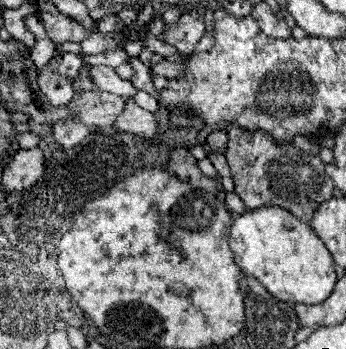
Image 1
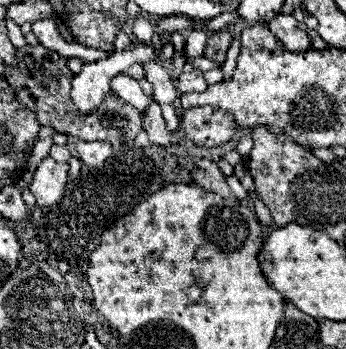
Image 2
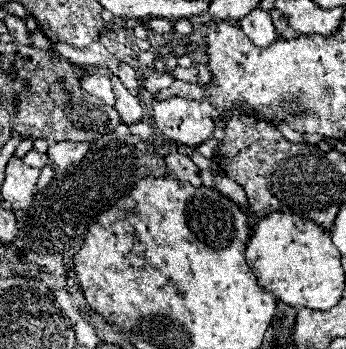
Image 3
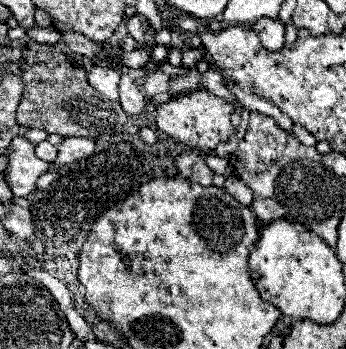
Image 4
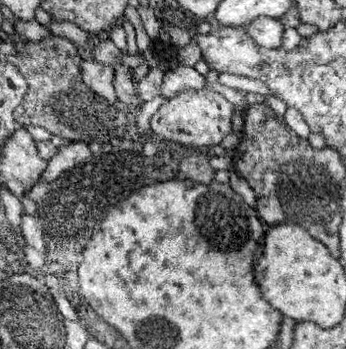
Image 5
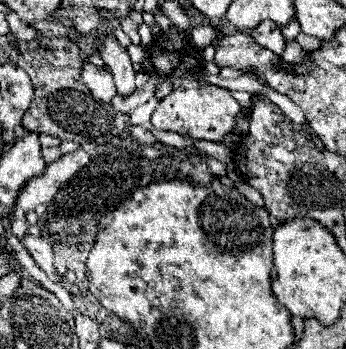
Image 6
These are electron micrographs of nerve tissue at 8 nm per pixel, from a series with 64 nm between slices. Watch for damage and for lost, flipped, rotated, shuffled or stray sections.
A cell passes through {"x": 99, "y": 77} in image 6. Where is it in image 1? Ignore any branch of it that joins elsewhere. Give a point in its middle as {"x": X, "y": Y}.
{"x": 105, "y": 77}

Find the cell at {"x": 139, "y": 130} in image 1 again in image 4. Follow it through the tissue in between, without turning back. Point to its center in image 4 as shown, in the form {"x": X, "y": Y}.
{"x": 135, "y": 104}

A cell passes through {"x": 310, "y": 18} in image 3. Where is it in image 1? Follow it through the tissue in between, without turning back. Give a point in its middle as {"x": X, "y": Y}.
{"x": 306, "y": 10}

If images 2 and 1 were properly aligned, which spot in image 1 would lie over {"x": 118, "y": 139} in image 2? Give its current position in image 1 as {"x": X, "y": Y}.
{"x": 89, "y": 122}

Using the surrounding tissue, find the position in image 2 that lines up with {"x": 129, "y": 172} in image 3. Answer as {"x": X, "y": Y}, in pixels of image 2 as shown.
{"x": 148, "y": 178}

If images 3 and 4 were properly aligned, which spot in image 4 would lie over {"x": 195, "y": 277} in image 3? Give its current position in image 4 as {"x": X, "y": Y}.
{"x": 190, "y": 276}

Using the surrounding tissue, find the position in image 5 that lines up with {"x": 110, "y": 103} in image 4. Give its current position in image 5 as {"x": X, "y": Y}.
{"x": 113, "y": 108}

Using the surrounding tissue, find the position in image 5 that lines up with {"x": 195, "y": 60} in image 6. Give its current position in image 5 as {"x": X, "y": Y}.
{"x": 187, "y": 57}

